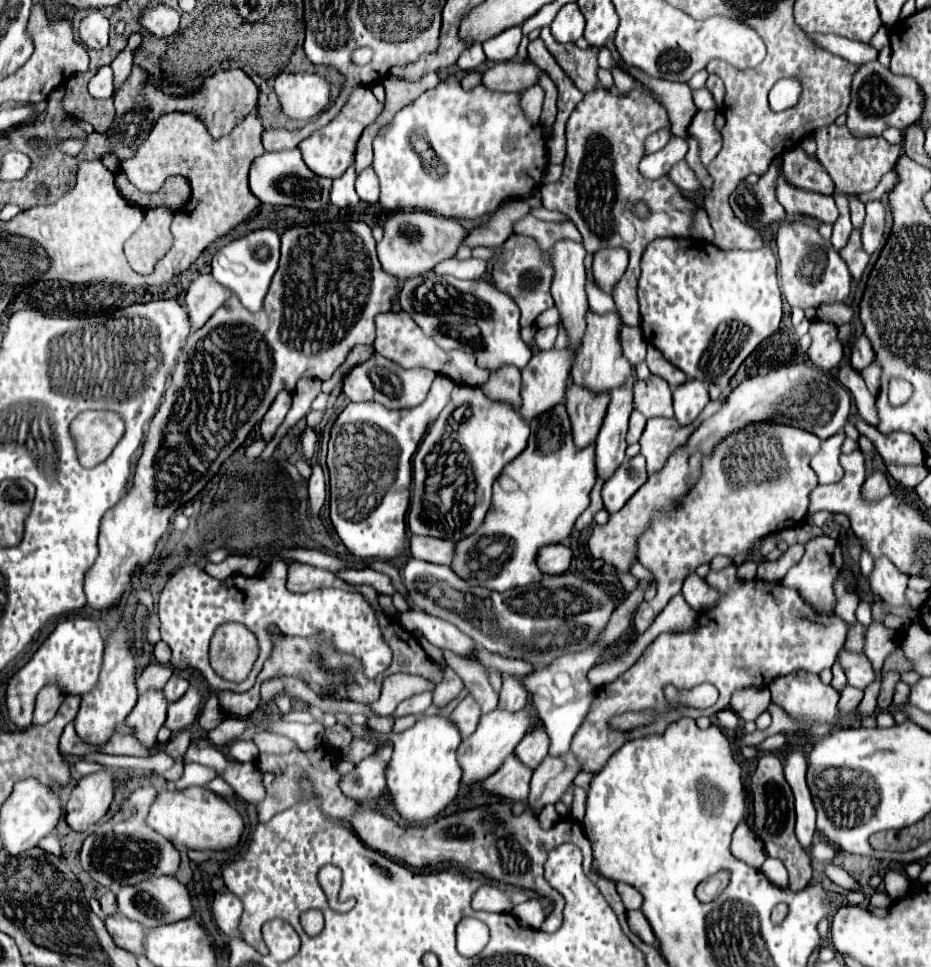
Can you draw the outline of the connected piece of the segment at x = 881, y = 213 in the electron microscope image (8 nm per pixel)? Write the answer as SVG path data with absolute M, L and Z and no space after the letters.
M883 201L867 203L867 215L865 215L865 223L861 227L861 241L863 241L865 253L869 253L869 255L873 255L875 251L881 251L881 247L883 247L885 217L887 217L887 207Z

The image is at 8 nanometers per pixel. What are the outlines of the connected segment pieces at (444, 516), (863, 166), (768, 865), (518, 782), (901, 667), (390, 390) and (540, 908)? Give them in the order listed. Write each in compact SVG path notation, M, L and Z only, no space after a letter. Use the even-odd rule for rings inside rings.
M457 385L453 389L451 401L435 419L435 423L429 427L413 459L413 497L407 515L409 531L413 535L425 535L425 537L429 535L439 539L449 539L453 543L473 535L479 529L479 525L483 525L485 515L491 507L491 487L495 479L499 477L499 473L507 463L511 463L517 455L521 455L521 451L527 447L527 439L529 439L529 425L511 405L487 399L479 387ZM457 407L469 407L471 415L465 415L465 419L459 421L459 427L453 431L453 427L449 427L449 421Z
M827 125L823 129L817 129L815 133L817 141L817 161L827 169L831 179L835 181L835 193L865 193L875 189L879 179L895 169L895 163L901 155L899 145L887 143L883 137L865 137L857 139L849 133L847 127Z
M767 857L765 863L761 865L761 871L765 873L765 877L767 877L773 885L777 885L777 887L781 887L781 889L787 887L787 869L785 869L785 865L783 865L779 859Z
M509 755L505 763L483 781L483 787L491 793L503 795L509 801L527 801L529 795L529 781L531 781L531 769L523 765L515 755Z
M897 649L895 653L891 653L887 659L885 659L885 665L883 665L883 671L885 669L891 669L891 671L909 671L911 669L911 663L905 659L905 655L901 653L901 649Z
M373 353L371 359L357 365L347 375L345 385L343 385L343 393L351 401L377 401L377 403L391 407L391 409L405 409L405 407L415 407L425 401L435 375L437 373L431 369L403 369L397 363L381 357L379 353Z
M533 897L521 905L515 905L515 909L511 911L519 923L523 927L531 927L531 929L539 929L539 925L545 921L547 917L547 911L545 911L545 905L541 903L539 897Z

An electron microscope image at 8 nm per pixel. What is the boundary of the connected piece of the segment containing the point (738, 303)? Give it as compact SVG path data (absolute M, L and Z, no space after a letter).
M655 239L647 245L641 257L639 305L641 331L663 357L679 367L687 379L715 383L721 389L729 387L729 379L749 353L781 323L781 295L777 285L777 261L765 245L757 251L721 251L709 241L699 239Z

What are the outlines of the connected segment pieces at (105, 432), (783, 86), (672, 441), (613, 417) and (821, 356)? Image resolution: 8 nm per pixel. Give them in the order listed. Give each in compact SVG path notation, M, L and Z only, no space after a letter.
M83 411L71 423L71 431L81 433L81 445L77 447L81 465L95 467L111 455L125 433L125 423L111 411Z
M781 79L773 85L769 93L769 105L773 111L783 111L793 107L799 101L801 85L797 79Z
M723 399L709 401L707 407L703 409L703 413L687 427L679 427L675 419L661 419L661 417L647 419L647 427L645 427L639 443L641 443L641 455L645 455L645 459L647 459L649 475L663 469L663 465L667 463L667 457L671 457L671 453L677 451L679 447L687 445L689 435L707 417L717 413L721 409L721 405L723 405Z
M631 375L621 387L615 387L615 391L611 389L611 403L607 409L607 417L595 441L597 475L603 479L609 479L625 459L625 447L627 447L625 435L627 435L629 415L633 411L633 383L635 377Z
M813 319L809 327L809 335L813 339L807 351L811 363L823 371L835 369L843 357L843 347L837 339L837 327L833 323Z

